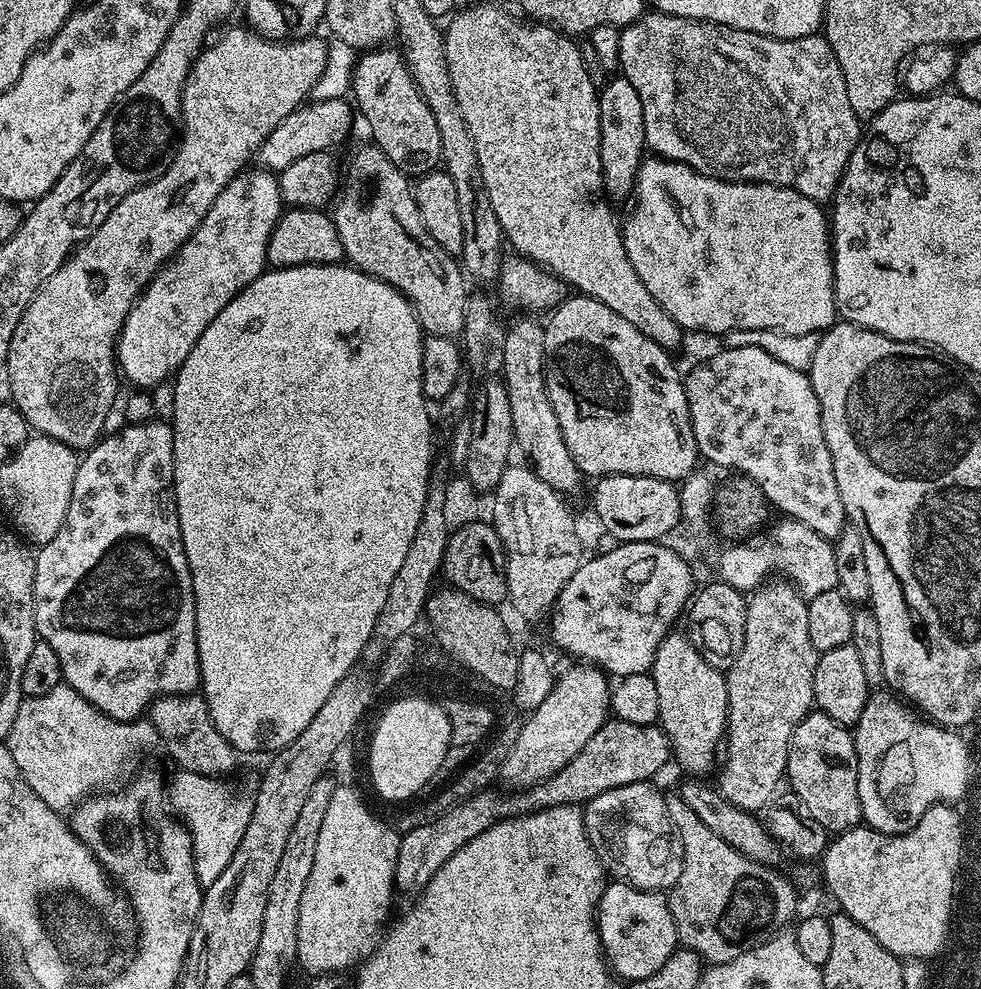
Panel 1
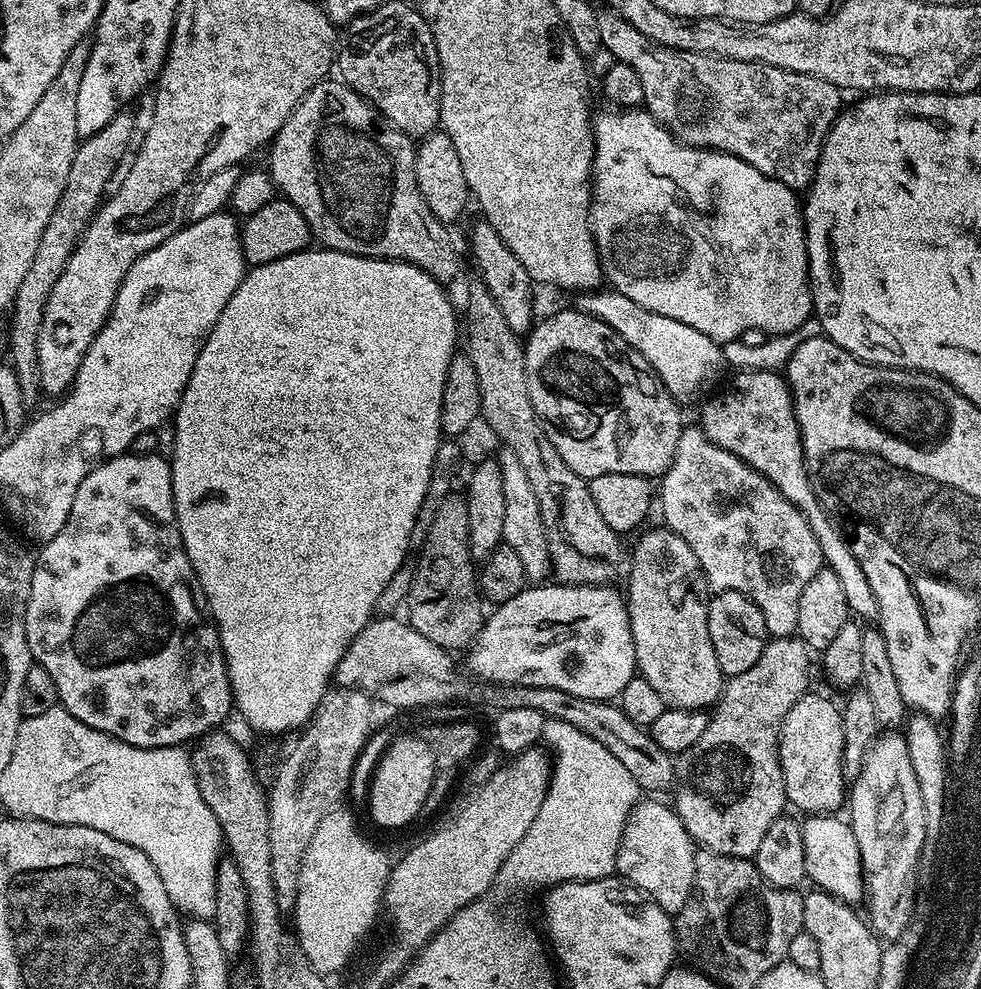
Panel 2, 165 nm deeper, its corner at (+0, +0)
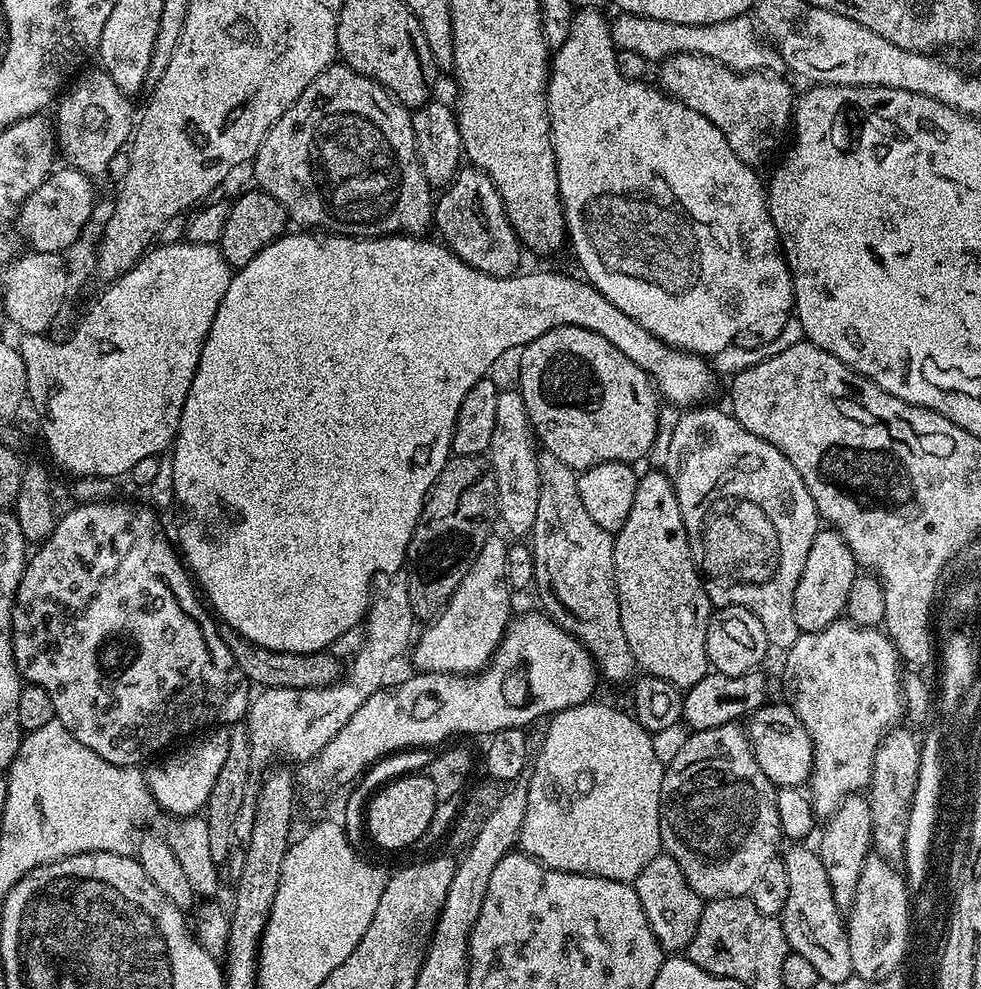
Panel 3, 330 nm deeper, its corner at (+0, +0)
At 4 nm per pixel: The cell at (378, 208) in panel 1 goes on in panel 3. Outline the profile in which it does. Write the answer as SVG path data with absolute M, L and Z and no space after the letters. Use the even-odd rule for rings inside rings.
M333 62L327 70L318 74L318 78L314 78L314 82L310 82L310 86L306 86L306 90L302 90L302 94L292 103L290 110L286 110L286 114L282 114L282 118L278 118L278 122L274 122L274 126L260 144L260 149L256 151L250 168L256 171L256 180L260 183L257 184L259 191L263 192L265 196L274 197L288 211L289 217L295 223L296 220L300 223L297 225L308 230L323 230L328 234L361 238L393 234L423 237L427 233L424 231L427 228L431 229L434 224L434 192L418 162L409 109L405 108L395 96L391 96L381 84L377 84L368 76L358 74L343 62Z

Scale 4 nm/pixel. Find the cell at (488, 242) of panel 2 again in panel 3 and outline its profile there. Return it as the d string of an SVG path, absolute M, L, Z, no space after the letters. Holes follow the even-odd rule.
M471 166L461 167L454 179L435 197L434 228L435 231L440 231L439 239L446 245L448 251L453 252L460 261L469 264L474 270L491 276L517 275L519 268L516 267L520 264L522 245L520 239L516 237L516 231L510 226L502 198L486 172Z

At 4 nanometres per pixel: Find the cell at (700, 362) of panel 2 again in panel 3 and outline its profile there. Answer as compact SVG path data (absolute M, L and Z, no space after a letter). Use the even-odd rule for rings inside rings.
M296 231L300 232L293 236L282 235L266 246L266 250L257 252L245 268L233 275L218 306L218 314L214 314L214 322L204 339L198 370L194 374L194 382L190 382L190 394L186 394L186 402L182 406L180 428L170 448L174 462L175 503L178 508L180 504L178 548L182 559L199 591L202 594L204 591L205 598L212 603L213 610L217 612L215 615L221 621L224 619L233 633L258 647L274 652L323 652L339 635L365 619L375 576L405 567L413 543L412 535L420 521L428 492L450 458L458 406L462 406L466 390L470 390L474 382L485 379L491 373L488 371L492 363L511 348L523 349L524 345L534 342L534 338L542 338L542 334L555 328L585 328L622 350L634 366L648 373L659 395L663 399L665 396L672 404L699 405L712 384L714 372L705 357L674 348L650 334L646 326L634 322L630 314L624 314L587 279L575 280L560 272L528 272L525 276L482 274L460 261L443 243L418 236L393 234L361 238Z

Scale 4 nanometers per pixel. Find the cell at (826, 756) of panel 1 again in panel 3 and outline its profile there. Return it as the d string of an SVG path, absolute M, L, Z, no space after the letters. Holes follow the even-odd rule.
M765 702L757 712L747 717L746 735L752 741L752 752L758 766L762 766L762 774L766 774L772 784L800 788L807 785L812 778L812 739L791 703L772 703Z

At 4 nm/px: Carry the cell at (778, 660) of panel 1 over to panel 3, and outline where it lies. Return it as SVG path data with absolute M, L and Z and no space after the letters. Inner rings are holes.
M739 723L718 726L714 730L702 730L692 732L689 740L672 756L672 761L667 761L664 769L664 781L660 791L660 843L667 855L673 856L682 866L682 874L686 874L686 882L705 901L717 900L723 896L748 896L752 891L754 882L758 879L758 873L766 867L777 855L776 847L782 841L780 831L780 819L778 818L778 806L776 805L777 785L762 774L762 766L758 766L756 756L752 752L752 741L748 739L745 729Z

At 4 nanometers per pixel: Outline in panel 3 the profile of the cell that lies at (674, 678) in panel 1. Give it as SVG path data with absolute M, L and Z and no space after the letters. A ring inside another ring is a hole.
M667 471L648 472L636 481L634 506L620 532L614 536L614 570L616 593L620 603L622 630L626 630L626 642L630 642L632 656L647 675L666 678L675 688L687 690L710 670L706 654L706 630L710 615L708 589L692 558L686 526L682 522L682 510L678 506L676 491Z

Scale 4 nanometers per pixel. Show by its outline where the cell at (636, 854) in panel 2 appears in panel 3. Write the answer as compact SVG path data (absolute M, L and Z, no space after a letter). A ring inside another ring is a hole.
M657 854L636 875L634 887L642 902L642 910L650 922L650 930L661 948L668 954L683 953L694 938L694 930L698 928L705 901L686 882L682 866L678 866L673 856Z

